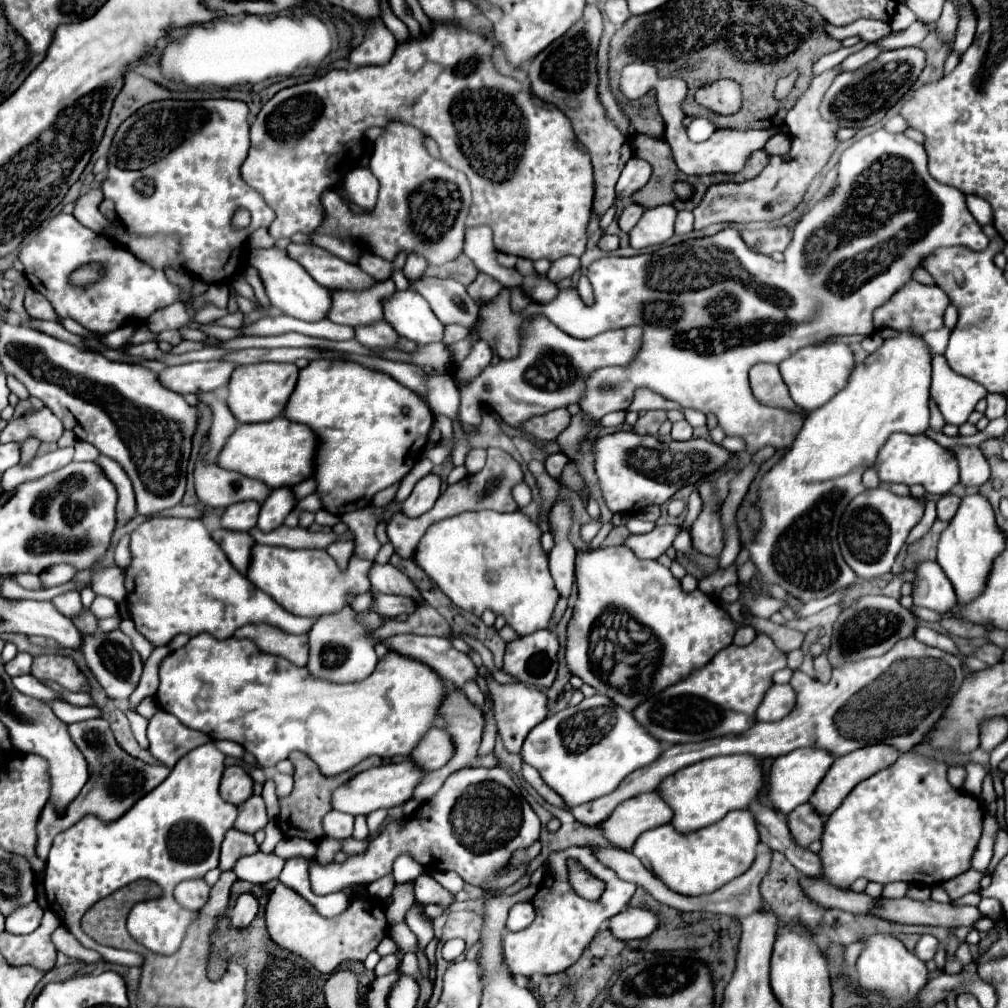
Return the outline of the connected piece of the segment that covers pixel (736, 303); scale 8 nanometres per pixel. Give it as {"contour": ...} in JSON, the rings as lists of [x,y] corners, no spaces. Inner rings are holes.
{"contour":[[[877,130],[869,136],[863,136],[841,154],[837,182],[833,190],[825,194],[797,222],[795,236],[789,248],[783,252],[783,262],[775,262],[769,256],[753,252],[741,240],[735,228],[725,228],[715,236],[665,246],[653,254],[639,254],[631,258],[605,256],[601,260],[595,260],[586,274],[595,292],[593,306],[585,306],[579,294],[567,288],[561,290],[559,296],[549,304],[533,302],[523,310],[523,314],[513,314],[509,306],[509,292],[507,288],[503,288],[485,308],[479,310],[479,332],[481,338],[497,350],[499,358],[515,358],[521,345],[520,327],[531,316],[543,314],[549,322],[553,322],[555,326],[559,326],[559,330],[567,332],[573,338],[591,338],[607,330],[627,326],[643,328],[643,346],[637,354],[637,360],[631,362],[629,368],[607,368],[589,374],[587,390],[579,400],[581,414],[571,416],[571,424],[557,438],[559,450],[571,460],[581,454],[581,444],[589,438],[589,434],[597,428],[605,414],[627,410],[631,406],[633,392],[639,386],[651,388],[653,392],[675,400],[681,406],[717,414],[719,424],[727,436],[741,436],[747,440],[749,454],[755,454],[767,444],[779,450],[793,444],[803,426],[805,414],[799,418],[799,414],[759,404],[751,394],[747,378],[747,372],[753,364],[779,364],[783,360],[779,364],[779,370],[785,384],[789,386],[793,402],[805,410],[815,410],[823,406],[825,402],[829,402],[831,396],[845,388],[851,372],[855,370],[851,348],[845,342],[827,342],[829,338],[873,334],[873,312],[883,306],[883,302],[887,302],[887,298],[891,298],[895,290],[905,286],[911,280],[913,270],[921,266],[923,258],[933,254],[937,248],[963,246],[973,252],[981,252],[987,248],[987,244],[989,238],[967,210],[965,194],[931,178],[927,170],[925,148],[905,134]],[[601,384],[609,384],[611,390],[601,392]]]}

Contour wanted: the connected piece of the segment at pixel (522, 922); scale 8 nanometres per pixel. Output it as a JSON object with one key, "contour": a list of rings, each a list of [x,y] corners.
{"contour":[[[519,902],[509,910],[509,920],[507,920],[507,928],[509,930],[523,930],[527,928],[535,918],[535,908],[531,902]]]}

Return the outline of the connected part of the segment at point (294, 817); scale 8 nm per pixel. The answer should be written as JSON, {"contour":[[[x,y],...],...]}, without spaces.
{"contour":[[[293,752],[289,756],[289,760],[293,762],[295,766],[295,786],[293,786],[293,792],[287,796],[287,798],[281,798],[279,800],[279,806],[283,812],[281,818],[289,818],[291,816],[291,824],[295,826],[295,830],[301,830],[301,832],[307,832],[307,818],[309,818],[309,810],[319,810],[319,808],[331,808],[331,796],[333,796],[333,790],[339,786],[339,784],[345,784],[349,782],[353,776],[357,776],[359,772],[367,770],[367,768],[373,768],[373,766],[381,766],[383,760],[377,758],[377,756],[371,756],[367,760],[363,760],[361,764],[357,764],[355,768],[339,774],[339,776],[333,776],[333,778],[325,778],[323,774],[319,774],[319,768],[315,766],[315,762],[311,758],[307,758],[307,754],[303,752]]]}

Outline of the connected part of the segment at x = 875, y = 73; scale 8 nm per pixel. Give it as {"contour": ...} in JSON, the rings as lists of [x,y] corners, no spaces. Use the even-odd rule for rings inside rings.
{"contour":[[[915,20],[907,30],[889,34],[883,40],[879,40],[879,44],[883,42],[887,50],[879,58],[875,58],[875,62],[869,62],[867,66],[861,66],[859,70],[841,72],[823,96],[821,116],[843,128],[845,126],[865,128],[865,126],[877,124],[885,116],[885,112],[909,92],[909,88],[915,84],[919,74],[923,72],[925,52],[915,46],[919,46],[929,32],[931,32],[931,26]],[[903,46],[913,46],[913,48],[903,48]]]}

